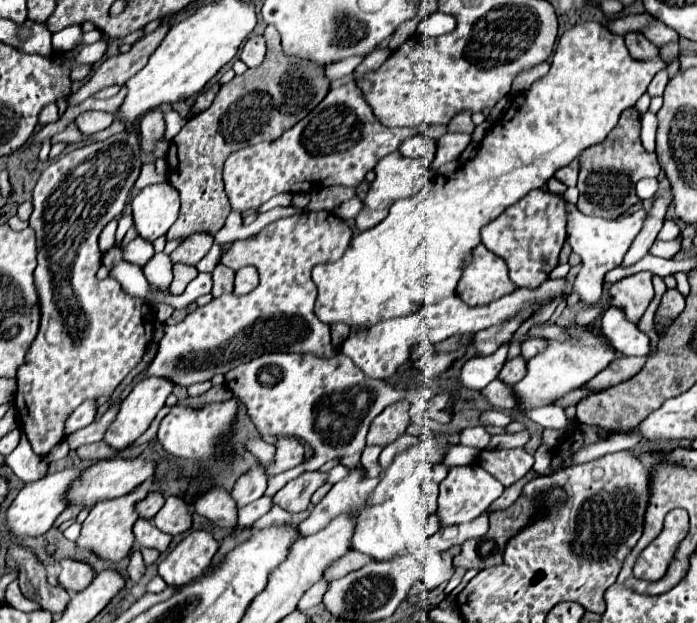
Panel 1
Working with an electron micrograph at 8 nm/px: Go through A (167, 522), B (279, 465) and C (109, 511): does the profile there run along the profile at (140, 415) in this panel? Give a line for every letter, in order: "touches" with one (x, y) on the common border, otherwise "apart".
A: apart
B: apart
C: apart

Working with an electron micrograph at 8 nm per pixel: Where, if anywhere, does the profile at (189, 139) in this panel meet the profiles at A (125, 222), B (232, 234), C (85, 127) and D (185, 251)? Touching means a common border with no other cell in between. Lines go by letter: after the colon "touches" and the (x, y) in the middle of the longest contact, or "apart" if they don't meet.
A: apart
B: touches (222, 225)
C: apart
D: touches (199, 232)

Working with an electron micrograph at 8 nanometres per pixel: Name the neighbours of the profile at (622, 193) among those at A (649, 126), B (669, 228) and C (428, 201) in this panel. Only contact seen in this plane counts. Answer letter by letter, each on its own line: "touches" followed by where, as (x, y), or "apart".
A: touches (640, 137)
B: apart
C: touches (608, 133)

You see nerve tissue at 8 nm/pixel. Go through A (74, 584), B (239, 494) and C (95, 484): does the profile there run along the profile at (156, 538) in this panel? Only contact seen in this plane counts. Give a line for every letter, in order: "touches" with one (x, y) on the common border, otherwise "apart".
A: apart
B: apart
C: apart

